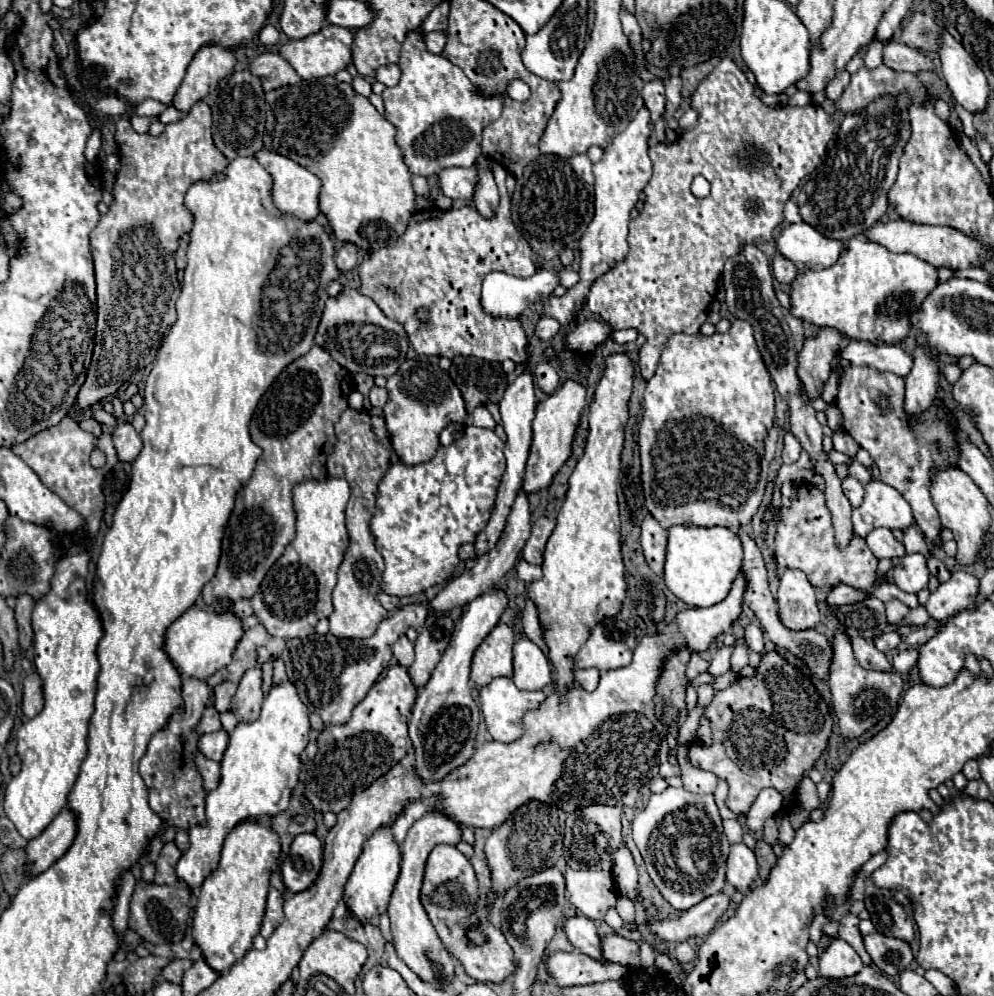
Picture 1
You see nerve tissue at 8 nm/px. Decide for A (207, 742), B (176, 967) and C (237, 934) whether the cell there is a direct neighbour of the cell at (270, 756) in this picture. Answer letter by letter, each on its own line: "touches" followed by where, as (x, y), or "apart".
A: touches (225, 749)
B: apart
C: touches (224, 842)

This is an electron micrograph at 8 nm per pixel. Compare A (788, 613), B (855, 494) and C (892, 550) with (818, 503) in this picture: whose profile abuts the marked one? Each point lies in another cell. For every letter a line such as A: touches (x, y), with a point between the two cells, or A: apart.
A: touches (804, 573)
B: apart
C: touches (870, 550)

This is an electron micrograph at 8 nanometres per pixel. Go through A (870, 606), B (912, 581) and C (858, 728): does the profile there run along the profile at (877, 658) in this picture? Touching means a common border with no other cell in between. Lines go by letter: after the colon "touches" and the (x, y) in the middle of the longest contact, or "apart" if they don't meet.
A: touches (863, 638)
B: apart
C: touches (862, 666)

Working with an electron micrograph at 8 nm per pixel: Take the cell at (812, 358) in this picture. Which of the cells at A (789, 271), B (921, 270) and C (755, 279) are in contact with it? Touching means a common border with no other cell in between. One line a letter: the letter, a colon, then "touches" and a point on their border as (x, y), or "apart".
A: apart
B: touches (837, 330)
C: touches (797, 371)

